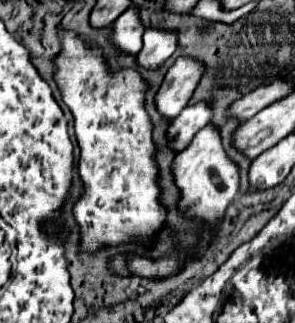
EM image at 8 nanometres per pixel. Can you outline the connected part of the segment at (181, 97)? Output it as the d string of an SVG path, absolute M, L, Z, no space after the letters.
M178 58L172 68L168 68L154 104L162 118L174 120L190 102L192 90L200 80L200 62L188 62L188 58Z

